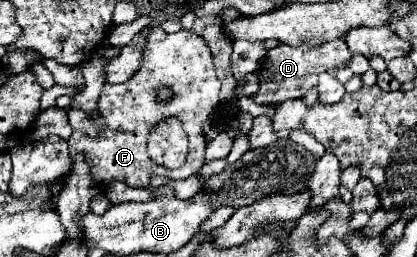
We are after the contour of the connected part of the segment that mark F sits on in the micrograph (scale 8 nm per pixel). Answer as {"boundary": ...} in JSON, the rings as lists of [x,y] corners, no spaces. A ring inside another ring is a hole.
{"boundary":[[[180,30],[168,34],[162,42],[148,42],[144,48],[144,66],[124,84],[106,84],[98,100],[98,116],[88,114],[88,122],[102,120],[106,126],[98,128],[98,136],[88,136],[82,130],[74,130],[70,136],[70,156],[86,156],[90,166],[90,178],[96,186],[108,188],[112,182],[124,182],[128,186],[148,186],[156,176],[156,164],[146,154],[146,134],[156,122],[180,112],[180,120],[186,126],[189,150],[180,178],[188,178],[202,168],[204,158],[204,134],[202,126],[212,116],[220,94],[220,80],[216,78],[212,54],[202,36]],[[158,90],[172,90],[170,100],[158,100]]]}

